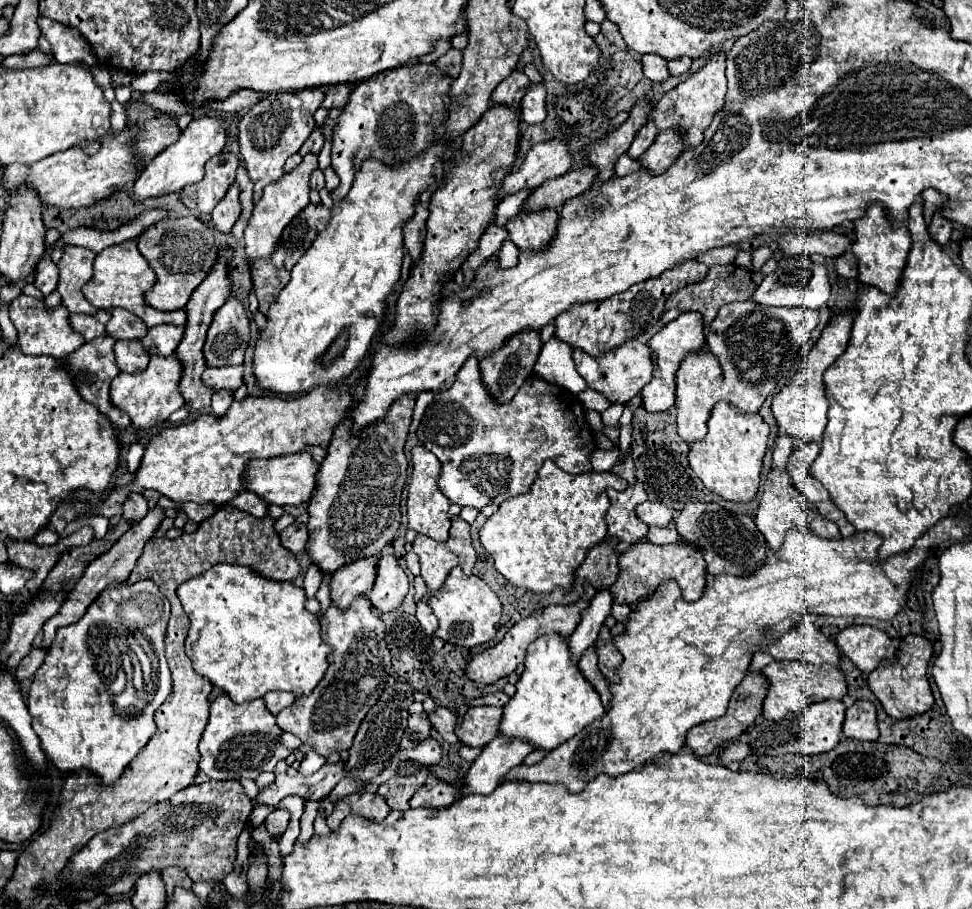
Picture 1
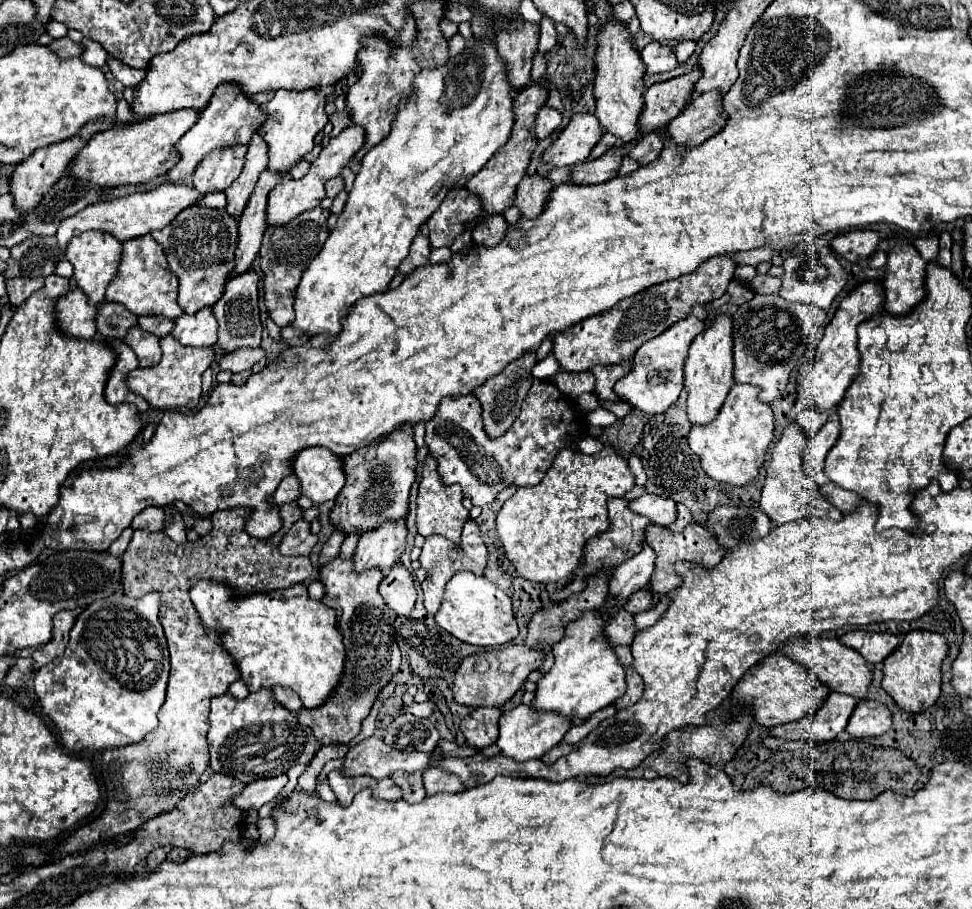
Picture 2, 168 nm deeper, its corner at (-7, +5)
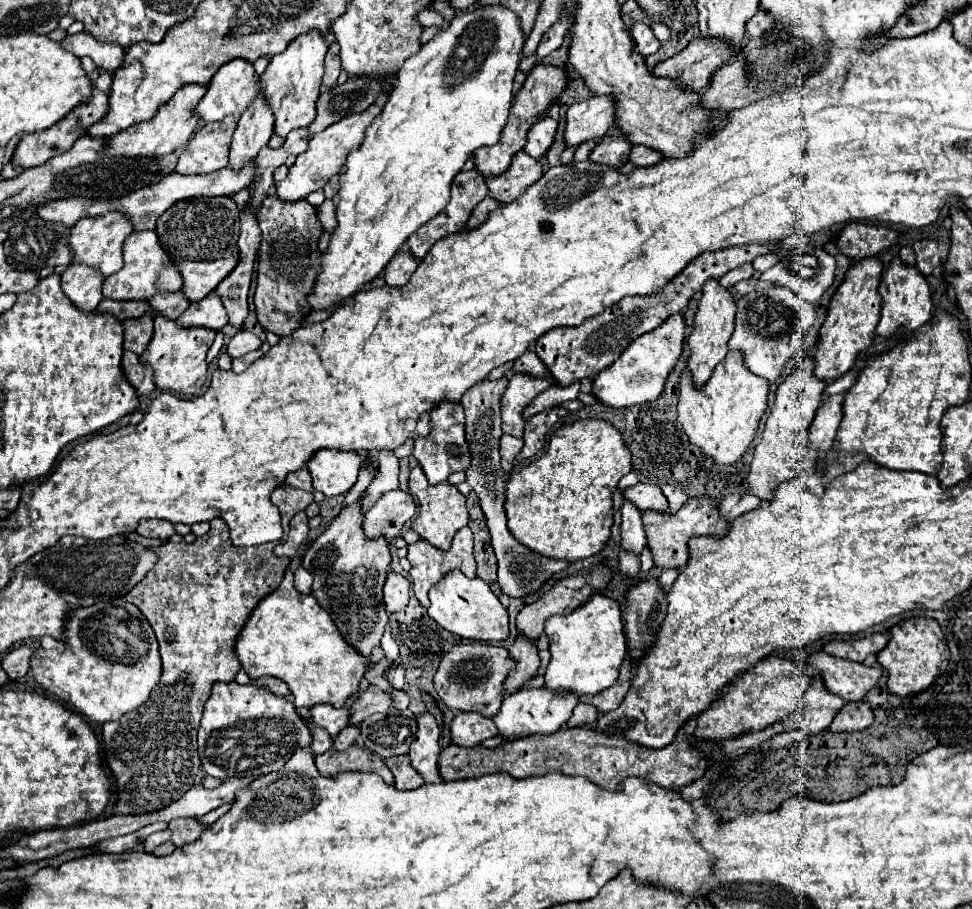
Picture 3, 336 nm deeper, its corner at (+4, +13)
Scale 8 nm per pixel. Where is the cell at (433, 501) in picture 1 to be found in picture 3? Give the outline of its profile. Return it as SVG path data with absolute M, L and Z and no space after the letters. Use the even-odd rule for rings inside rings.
M415 467L411 471L409 491L419 501L419 517L413 521L411 529L415 529L419 533L419 537L425 539L427 543L431 543L433 547L447 551L451 547L455 533L469 523L469 515L467 515L467 509L465 509L465 495L461 495L455 489L455 485L451 485L451 483L429 485L427 479L425 479L425 473L419 467Z

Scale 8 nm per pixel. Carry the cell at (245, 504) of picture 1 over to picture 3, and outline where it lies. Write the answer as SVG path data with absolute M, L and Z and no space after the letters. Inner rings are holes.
M303 467L303 469L295 471L295 473L291 473L291 475L285 479L285 485L297 487L297 489L305 489L305 491L313 491L309 469L307 469L307 467Z

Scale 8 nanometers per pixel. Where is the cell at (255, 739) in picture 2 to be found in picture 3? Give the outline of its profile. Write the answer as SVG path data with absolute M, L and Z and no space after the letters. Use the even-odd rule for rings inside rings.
M235 681L213 685L211 697L205 703L199 727L199 757L203 771L211 777L227 779L233 775L255 777L269 771L279 771L293 751L311 745L313 737L305 721L297 715L287 697L277 697L271 691Z

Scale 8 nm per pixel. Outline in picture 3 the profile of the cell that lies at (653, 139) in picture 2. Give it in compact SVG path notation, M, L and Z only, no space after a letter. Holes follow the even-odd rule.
M635 145L631 151L631 163L635 163L637 167L651 167L657 165L659 161L663 161L663 155L651 147L645 145Z

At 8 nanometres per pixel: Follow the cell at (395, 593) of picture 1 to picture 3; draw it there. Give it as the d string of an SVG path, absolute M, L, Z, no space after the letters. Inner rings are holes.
M389 573L383 593L385 593L387 613L401 611L409 601L409 581L399 573Z

